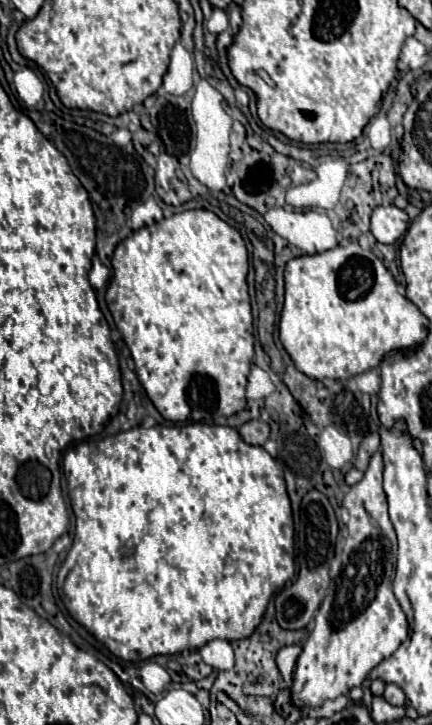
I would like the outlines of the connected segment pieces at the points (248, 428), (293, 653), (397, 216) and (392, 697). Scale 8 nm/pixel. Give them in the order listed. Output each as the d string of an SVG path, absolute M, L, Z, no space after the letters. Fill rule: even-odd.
M253 419L239 427L239 435L249 445L265 445L265 441L269 439L269 425L261 419Z
M287 645L287 647L281 647L279 653L277 653L277 667L281 671L281 675L292 681L293 667L295 667L295 661L299 657L299 647L297 645Z
M379 205L371 213L371 233L379 243L397 243L409 227L409 215L397 205Z
M389 683L389 685L385 687L383 697L385 697L391 705L405 705L405 695L403 695L403 689L401 689L399 685L395 685L395 683Z

